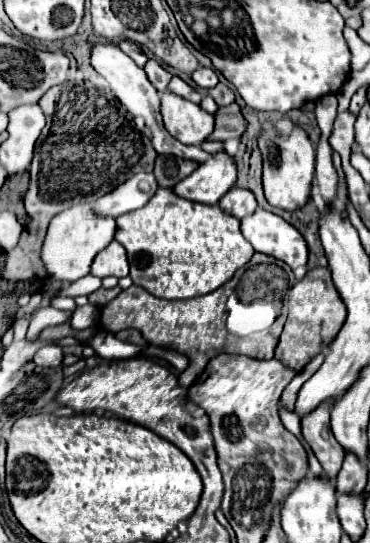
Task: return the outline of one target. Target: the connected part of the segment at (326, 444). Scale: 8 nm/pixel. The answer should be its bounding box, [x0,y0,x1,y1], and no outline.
[302,404,346,478]

